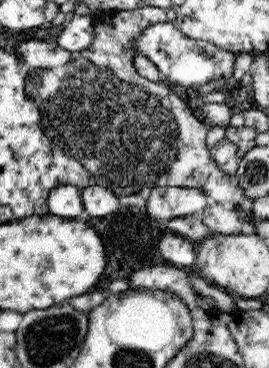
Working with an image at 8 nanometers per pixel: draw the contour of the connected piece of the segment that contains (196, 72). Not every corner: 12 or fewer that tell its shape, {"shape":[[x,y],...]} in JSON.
{"shape":[[175,22],[145,24],[134,54],[162,79],[233,82],[236,55],[183,35]]}

